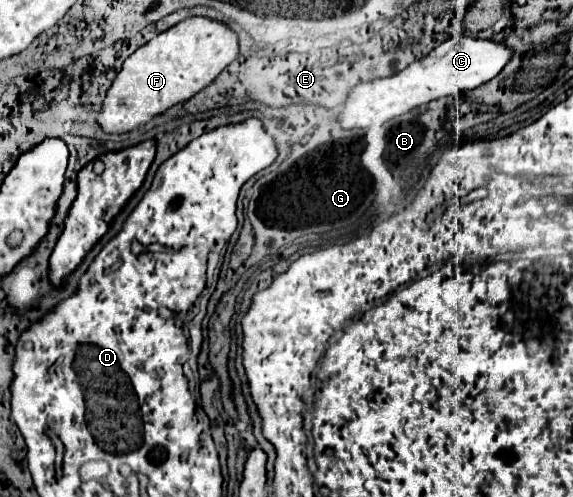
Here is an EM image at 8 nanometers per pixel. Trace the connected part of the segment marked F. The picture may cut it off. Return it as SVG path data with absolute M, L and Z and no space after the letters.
M187 17L167 31L155 35L127 57L117 73L97 123L107 133L125 133L145 125L153 115L183 103L207 87L239 55L239 35L223 21L209 17Z

